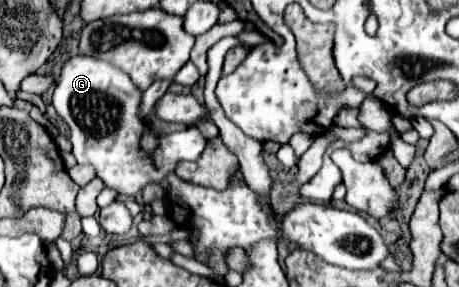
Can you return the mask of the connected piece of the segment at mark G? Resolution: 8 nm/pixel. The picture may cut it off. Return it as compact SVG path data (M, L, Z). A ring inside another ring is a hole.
M77 54L69 58L61 70L61 78L53 92L53 106L67 122L73 144L73 156L79 164L95 168L95 176L103 184L123 196L139 194L151 182L163 182L175 172L175 164L183 160L199 160L207 148L199 128L185 132L159 134L153 128L143 128L141 96L131 76L93 56Z

